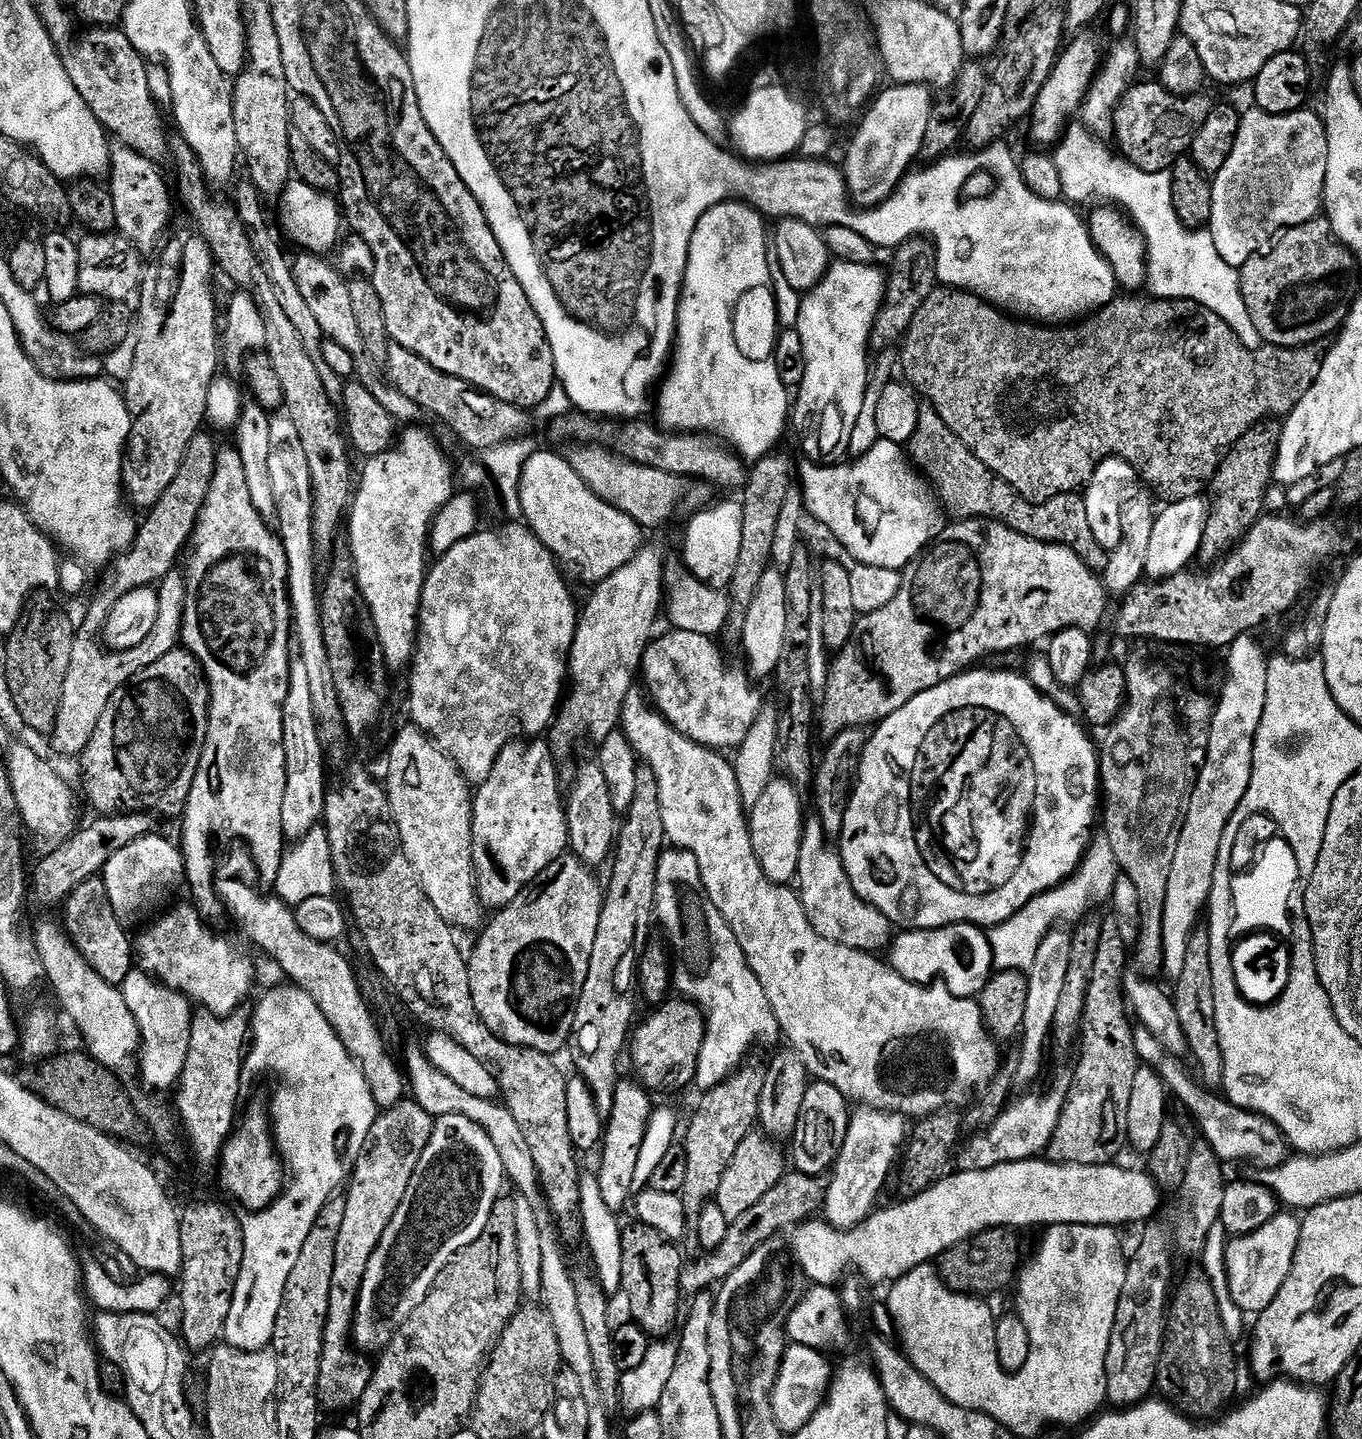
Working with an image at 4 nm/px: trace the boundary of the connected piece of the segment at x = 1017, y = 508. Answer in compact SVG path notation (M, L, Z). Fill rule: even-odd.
M931 406L921 407L918 426L906 445L910 459L926 477L934 489L943 511L957 521L996 520L1018 534L1041 540L1047 544L1065 544L1072 548L1086 562L1090 571L1102 574L1108 565L1109 549L1098 546L1094 530L1086 518L1086 502L1083 495L1063 492L1041 504L1022 498L1000 476L996 476L966 445L954 435L950 426ZM952 515L952 516L951 516Z

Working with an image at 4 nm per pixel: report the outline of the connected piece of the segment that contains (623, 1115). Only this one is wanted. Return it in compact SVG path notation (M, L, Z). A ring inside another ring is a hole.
M632 1078L621 1079L616 1085L612 1108L606 1114L606 1127L602 1135L604 1153L600 1156L600 1172L598 1171L596 1181L598 1187L602 1189L602 1199L606 1202L606 1206L610 1206L610 1210L617 1214L623 1213L622 1210L627 1204L629 1207L634 1196L634 1169L638 1167L638 1154L642 1150L642 1142L646 1138L646 1126L654 1111L654 1103L652 1104L651 1099L653 1100L653 1097L643 1084Z

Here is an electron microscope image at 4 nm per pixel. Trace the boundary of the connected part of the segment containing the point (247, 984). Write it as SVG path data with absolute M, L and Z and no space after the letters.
M191 903L188 904L178 905L173 912L165 911L164 917L161 915L153 919L147 925L149 928L140 937L135 937L134 956L138 961L139 971L148 973L165 987L188 997L193 1005L201 1004L199 1007L203 1011L211 1012L214 1016L228 1016L231 1012L245 1007L247 1000L244 999L251 994L252 983L256 980L256 968L242 949L235 948L224 936L215 936L204 925L205 917Z

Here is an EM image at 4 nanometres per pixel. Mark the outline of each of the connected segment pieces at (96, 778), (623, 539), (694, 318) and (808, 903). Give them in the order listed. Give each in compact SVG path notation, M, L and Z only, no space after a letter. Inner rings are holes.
M178 646L174 650L170 650L170 654L158 658L160 664L160 672L147 672L144 669L132 679L129 684L124 684L117 690L120 695L120 704L116 708L114 714L114 722L112 722L112 738L110 738L110 754L106 756L98 756L94 754L94 776L90 774L82 774L82 784L88 791L88 800L97 808L97 813L105 816L118 816L126 812L146 812L153 817L159 816L176 816L179 817L184 811L184 807L188 805L188 795L190 794L190 786L194 782L194 778L198 774L198 766L202 758L202 750L206 746L206 730L208 729L208 679L204 676L204 667L201 666L199 660L195 660L191 652L183 646Z
M536 450L533 453L521 470L520 496L527 527L561 565L576 568L589 586L601 584L614 570L626 566L645 543L640 524L610 506L610 502L598 498L598 494L578 478L567 458L556 452Z
M725 202L714 206L698 222L694 234L690 238L688 251L688 265L684 271L684 288L680 291L680 309L676 315L676 338L674 351L670 357L670 371L663 377L659 385L660 397L654 400L659 427L670 432L706 432L715 434L721 440L728 441L736 453L743 456L745 461L761 460L777 447L776 444L784 436L784 427L790 424L790 389L784 385L782 378L778 378L778 366L772 360L776 349L778 335L778 321L776 319L776 294L772 290L772 265L770 259L770 236L764 233L765 217L755 208L743 202Z
M812 814L804 821L804 837L800 847L800 871L798 873L798 895L804 903L804 909L808 915L808 921L827 940L847 941L848 928L852 931L851 939L855 947L875 953L889 943L889 925L883 916L872 905L859 899L852 888L850 878L844 869L844 863L839 851L830 845L830 838L822 830L822 822L819 816Z

